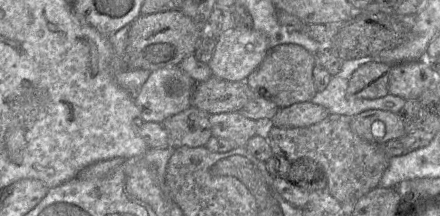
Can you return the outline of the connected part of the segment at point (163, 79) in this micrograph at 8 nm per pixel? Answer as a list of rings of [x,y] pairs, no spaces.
[[[178,65],[151,71],[138,92],[133,94],[135,103],[140,111],[140,122],[153,121],[162,123],[168,117],[190,107],[196,84]]]

